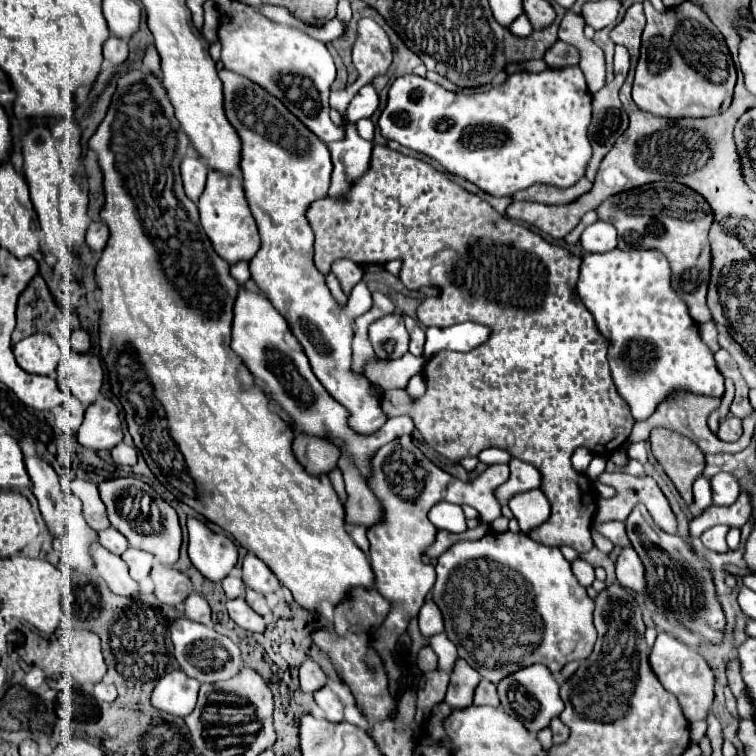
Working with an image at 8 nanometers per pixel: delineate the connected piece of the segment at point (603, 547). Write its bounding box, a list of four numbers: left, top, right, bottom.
[591,529,613,553]

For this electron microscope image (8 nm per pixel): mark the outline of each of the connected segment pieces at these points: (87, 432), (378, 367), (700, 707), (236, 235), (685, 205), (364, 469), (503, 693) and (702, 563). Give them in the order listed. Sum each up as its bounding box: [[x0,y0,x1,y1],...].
[[79,397,123,451],[365,353,425,391],[649,633,715,723],[199,169,259,265],[597,181,711,323],[231,287,415,477],[499,665,563,733],[627,505,725,645]]

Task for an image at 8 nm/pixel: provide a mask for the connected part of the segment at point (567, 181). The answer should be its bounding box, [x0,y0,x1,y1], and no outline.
[379,65,593,197]

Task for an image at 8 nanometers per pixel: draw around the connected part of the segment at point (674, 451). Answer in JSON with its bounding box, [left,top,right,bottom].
[649,427,705,505]

